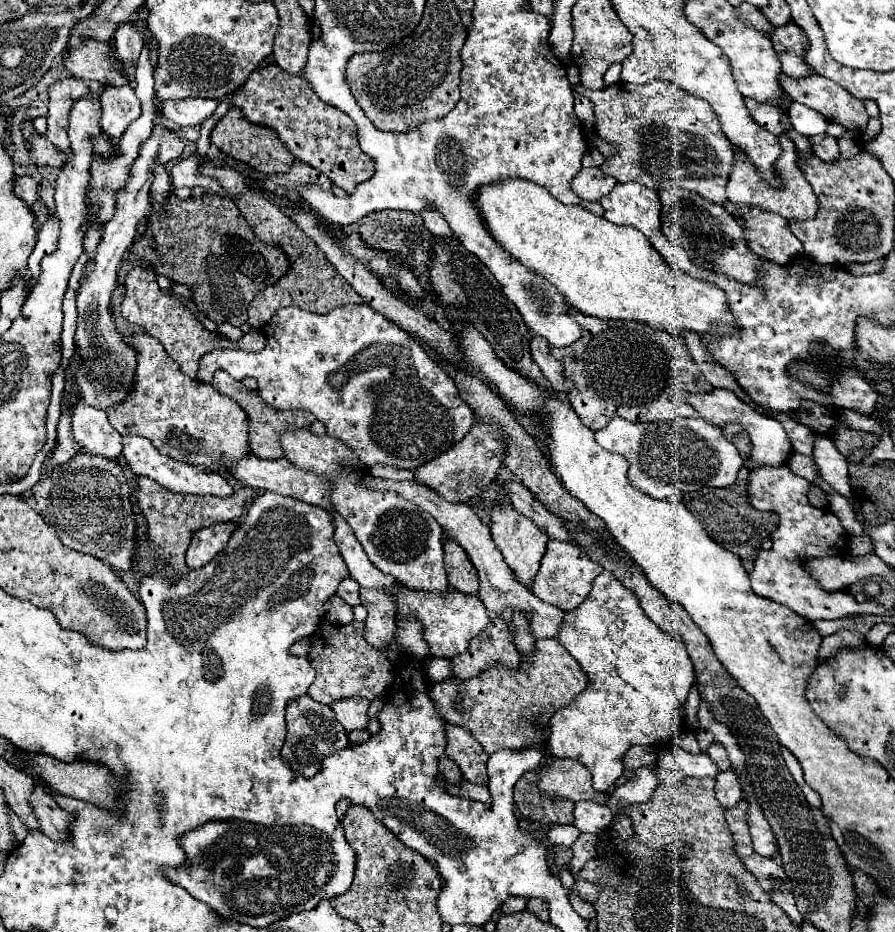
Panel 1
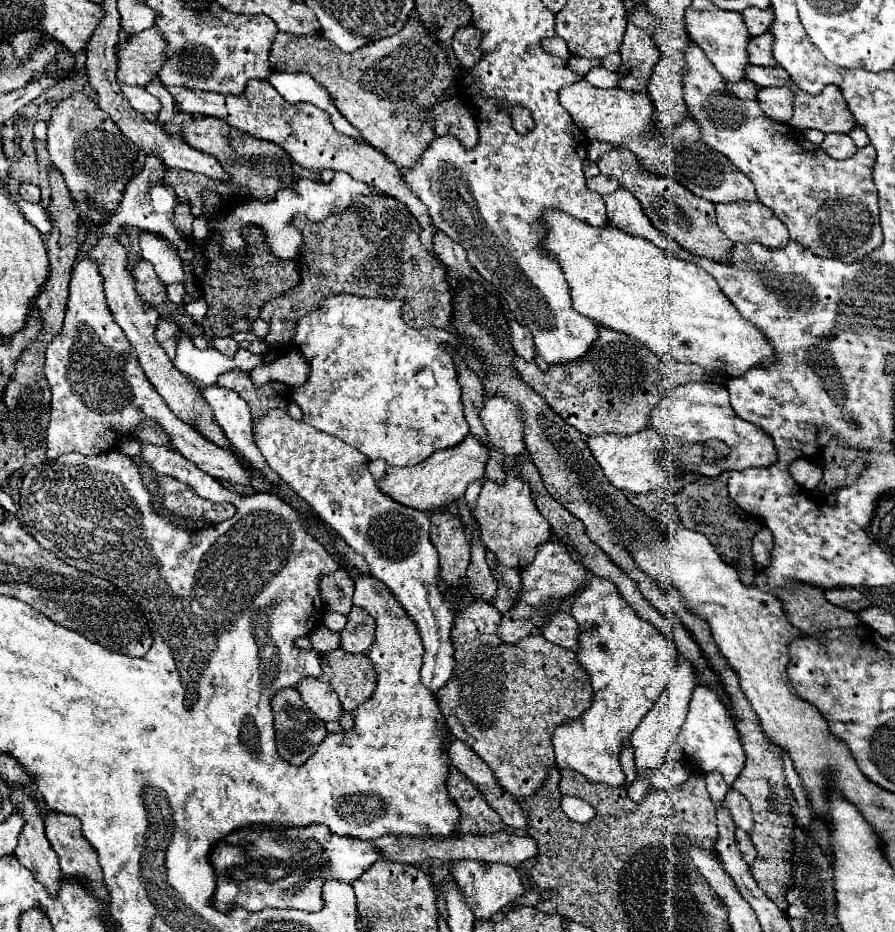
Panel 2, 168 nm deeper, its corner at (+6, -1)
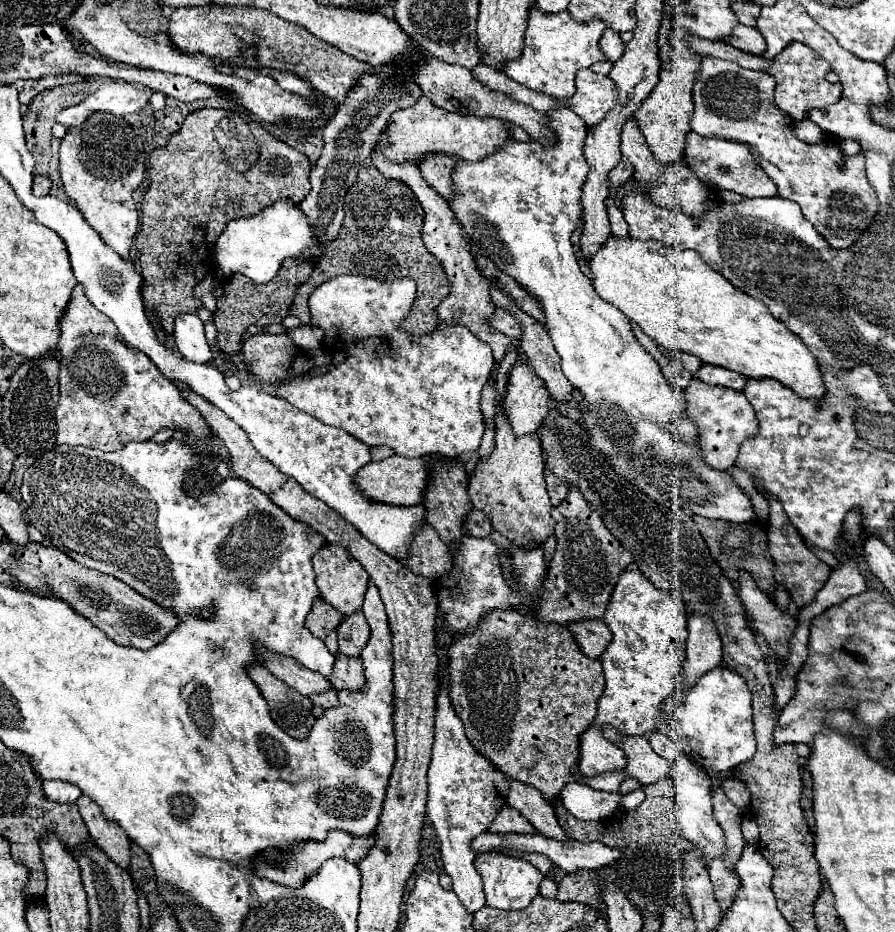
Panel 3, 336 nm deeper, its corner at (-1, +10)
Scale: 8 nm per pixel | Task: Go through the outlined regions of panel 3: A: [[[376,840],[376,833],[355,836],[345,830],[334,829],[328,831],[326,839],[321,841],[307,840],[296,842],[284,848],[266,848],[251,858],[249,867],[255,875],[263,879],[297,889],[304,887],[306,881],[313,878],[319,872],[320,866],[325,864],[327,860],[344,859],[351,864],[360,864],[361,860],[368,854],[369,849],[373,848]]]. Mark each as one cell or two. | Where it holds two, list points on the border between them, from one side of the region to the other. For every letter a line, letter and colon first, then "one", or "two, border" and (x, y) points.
A: one

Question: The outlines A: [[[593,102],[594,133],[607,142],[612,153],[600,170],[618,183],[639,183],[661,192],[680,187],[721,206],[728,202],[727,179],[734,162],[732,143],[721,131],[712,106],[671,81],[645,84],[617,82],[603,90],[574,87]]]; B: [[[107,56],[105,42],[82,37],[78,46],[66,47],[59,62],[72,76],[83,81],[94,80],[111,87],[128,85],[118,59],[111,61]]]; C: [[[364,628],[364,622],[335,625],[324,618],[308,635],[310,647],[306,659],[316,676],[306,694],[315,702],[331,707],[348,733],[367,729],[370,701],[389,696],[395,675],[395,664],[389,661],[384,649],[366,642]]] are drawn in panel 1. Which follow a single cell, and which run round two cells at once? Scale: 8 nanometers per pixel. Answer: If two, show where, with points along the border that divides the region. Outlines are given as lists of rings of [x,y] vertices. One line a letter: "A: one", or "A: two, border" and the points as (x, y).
A: one
B: one
C: two, border (369, 701), (365, 697), (350, 696), (339, 699), (329, 706)

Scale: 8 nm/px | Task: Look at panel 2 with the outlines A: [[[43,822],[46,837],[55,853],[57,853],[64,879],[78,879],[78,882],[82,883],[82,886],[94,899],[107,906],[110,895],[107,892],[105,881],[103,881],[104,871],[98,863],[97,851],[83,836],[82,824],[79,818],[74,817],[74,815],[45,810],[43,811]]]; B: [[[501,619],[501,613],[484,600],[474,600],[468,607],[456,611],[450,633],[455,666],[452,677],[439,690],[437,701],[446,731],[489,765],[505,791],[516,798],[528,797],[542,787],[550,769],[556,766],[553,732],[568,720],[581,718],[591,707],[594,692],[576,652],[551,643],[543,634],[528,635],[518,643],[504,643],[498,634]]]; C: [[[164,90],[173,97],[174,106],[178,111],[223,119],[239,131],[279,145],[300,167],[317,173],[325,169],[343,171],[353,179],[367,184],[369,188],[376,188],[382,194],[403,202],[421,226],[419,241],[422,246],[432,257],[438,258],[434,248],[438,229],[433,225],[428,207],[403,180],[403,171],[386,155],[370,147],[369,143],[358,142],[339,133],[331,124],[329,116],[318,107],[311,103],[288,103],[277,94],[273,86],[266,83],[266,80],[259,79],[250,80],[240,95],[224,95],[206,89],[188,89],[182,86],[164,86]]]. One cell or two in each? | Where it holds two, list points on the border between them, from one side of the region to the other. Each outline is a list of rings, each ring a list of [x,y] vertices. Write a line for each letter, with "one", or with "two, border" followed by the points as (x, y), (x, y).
A: one
B: one
C: one

